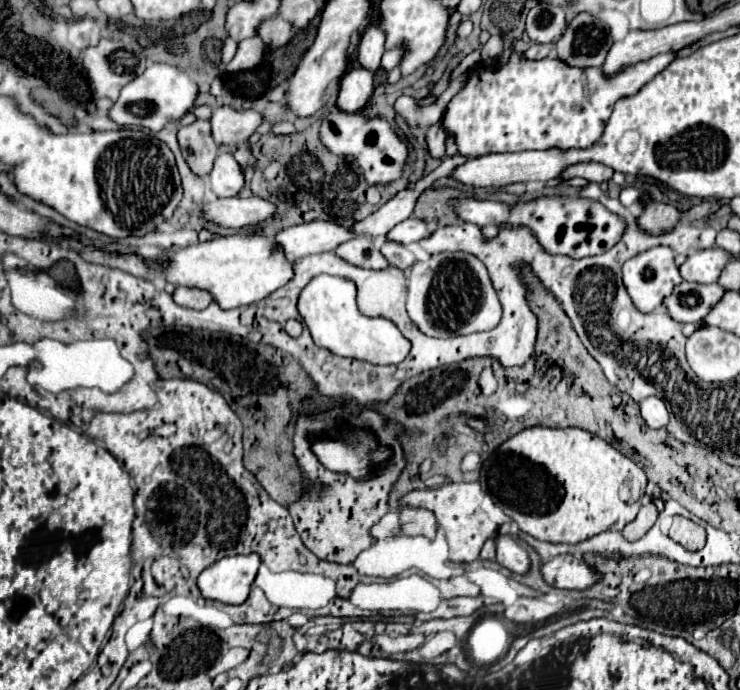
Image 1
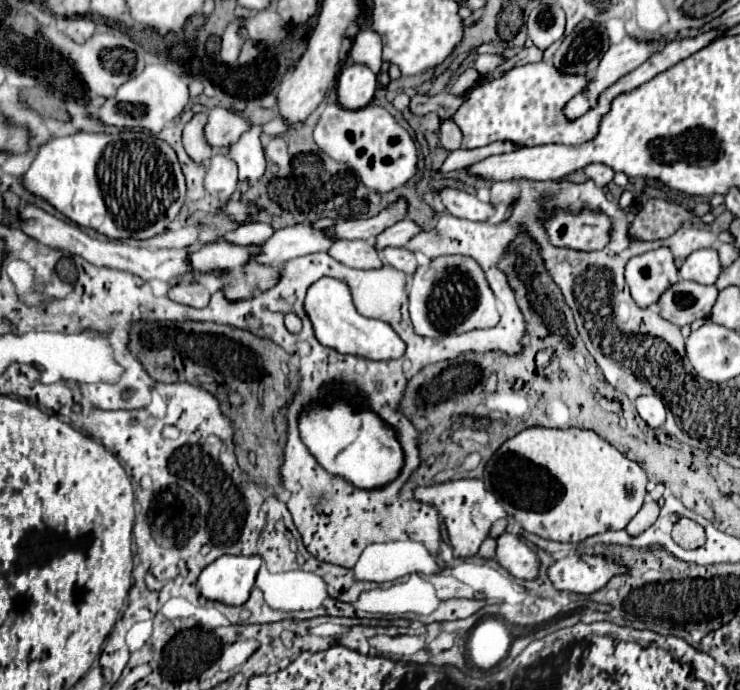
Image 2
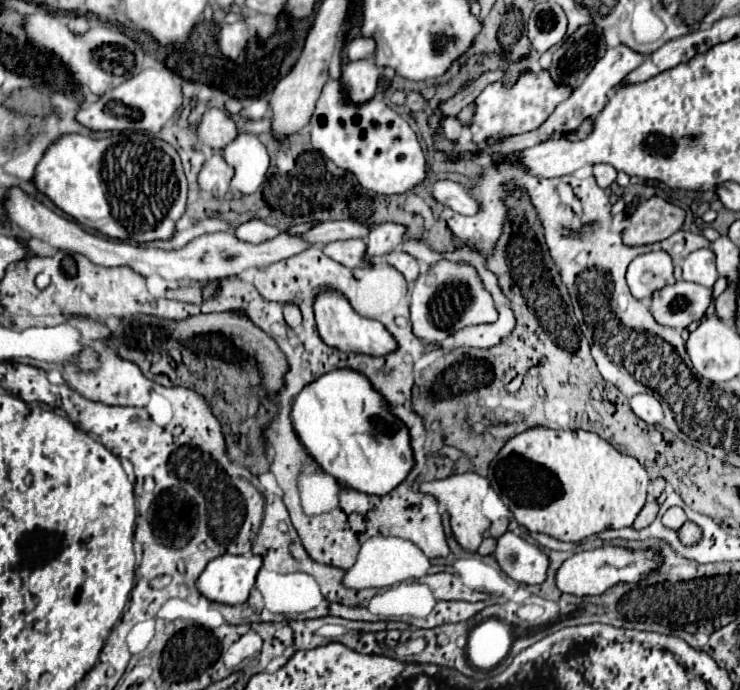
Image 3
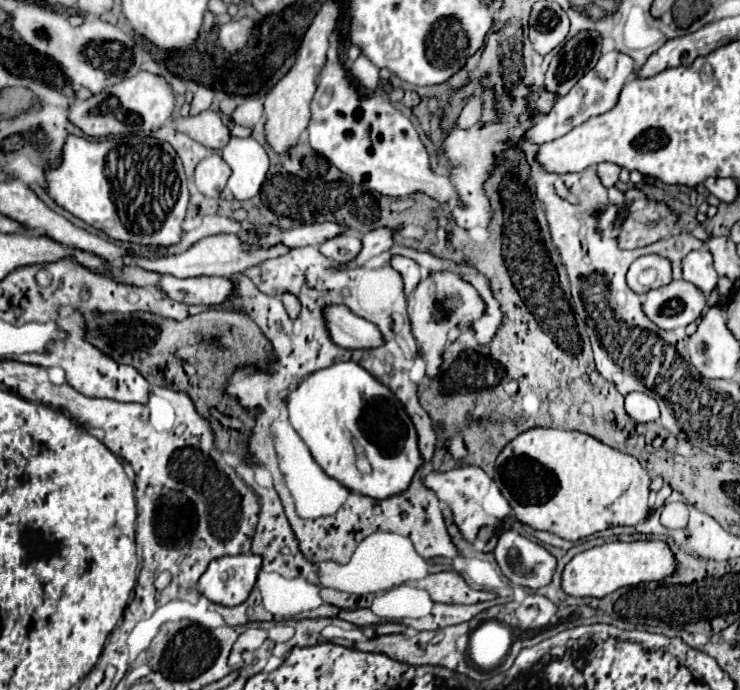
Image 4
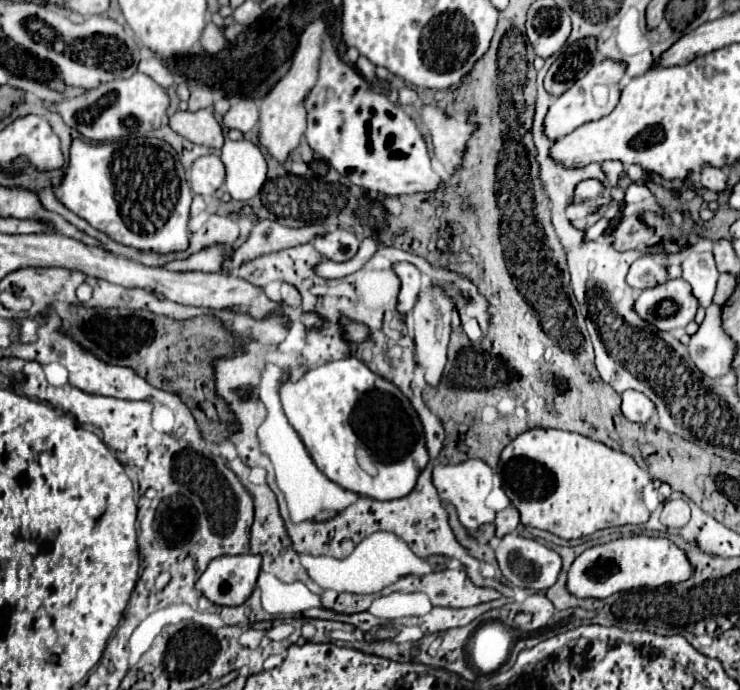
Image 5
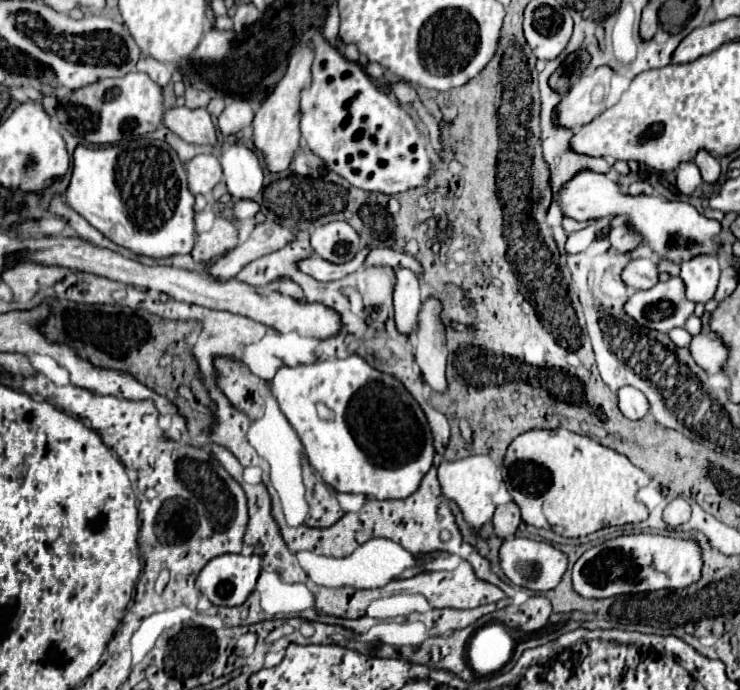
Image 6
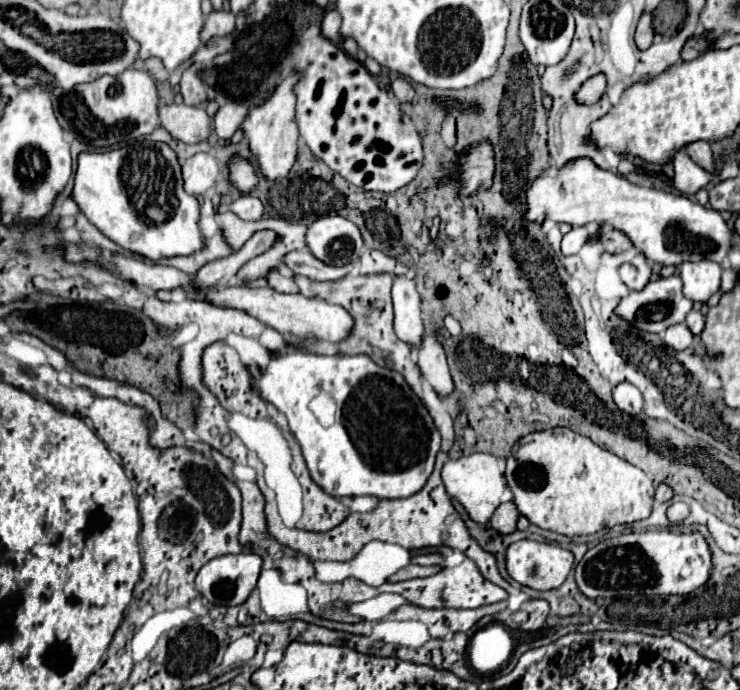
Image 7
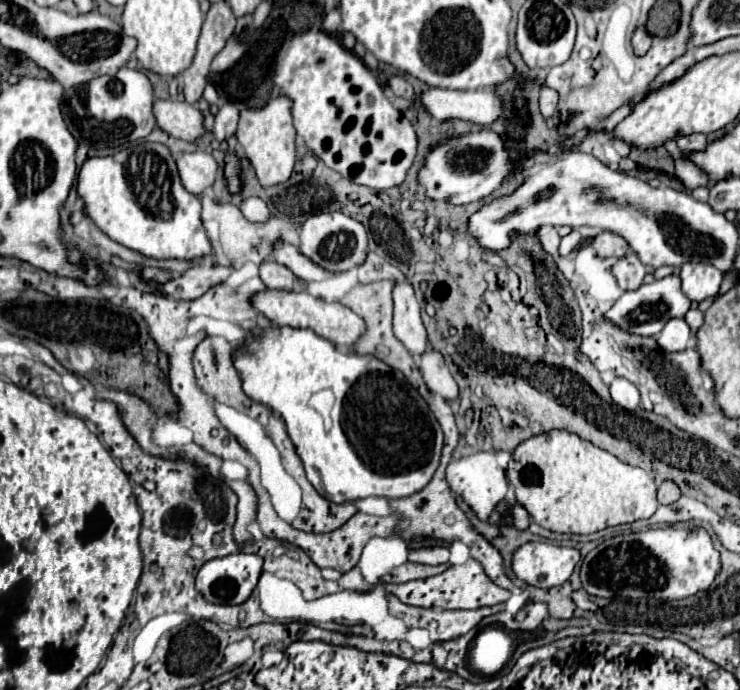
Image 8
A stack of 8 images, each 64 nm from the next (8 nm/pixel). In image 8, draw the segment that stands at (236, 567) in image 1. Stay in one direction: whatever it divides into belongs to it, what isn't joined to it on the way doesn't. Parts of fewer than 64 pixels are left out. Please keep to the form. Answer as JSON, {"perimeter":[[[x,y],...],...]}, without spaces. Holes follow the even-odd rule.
{"perimeter":[[[244,552],[208,560],[196,576],[196,588],[212,604],[242,604],[248,600],[248,596],[258,584],[258,578],[262,574],[262,562],[264,560],[258,554],[244,554]]]}

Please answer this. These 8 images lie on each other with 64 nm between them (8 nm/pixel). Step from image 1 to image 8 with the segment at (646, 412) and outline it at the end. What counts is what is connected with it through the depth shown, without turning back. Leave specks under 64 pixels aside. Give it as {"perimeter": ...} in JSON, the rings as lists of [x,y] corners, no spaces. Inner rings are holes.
{"perimeter":[[[614,378],[612,380],[610,396],[618,406],[622,406],[626,410],[634,410],[638,406],[638,402],[640,402],[638,388],[632,382],[628,382],[626,378]]]}

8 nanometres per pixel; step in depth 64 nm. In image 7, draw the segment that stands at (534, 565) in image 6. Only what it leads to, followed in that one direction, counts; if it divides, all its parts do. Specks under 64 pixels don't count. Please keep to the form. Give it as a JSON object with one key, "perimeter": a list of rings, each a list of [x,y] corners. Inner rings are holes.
{"perimeter":[[[520,540],[520,542],[514,542],[508,546],[506,550],[506,570],[508,574],[528,586],[528,588],[534,588],[534,590],[552,590],[552,588],[558,588],[566,576],[570,574],[574,566],[574,554],[566,548],[560,548],[556,544],[550,544],[550,542],[536,542],[536,540]]]}

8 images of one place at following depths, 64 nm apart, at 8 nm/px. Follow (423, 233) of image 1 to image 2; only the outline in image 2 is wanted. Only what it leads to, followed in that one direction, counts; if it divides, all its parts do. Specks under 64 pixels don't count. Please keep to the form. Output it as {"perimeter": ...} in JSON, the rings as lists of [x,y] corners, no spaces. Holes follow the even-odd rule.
{"perimeter":[[[400,220],[396,222],[394,226],[386,228],[384,232],[380,232],[376,238],[374,238],[374,248],[376,250],[384,250],[386,246],[394,246],[394,248],[402,248],[406,246],[406,242],[418,234],[420,228],[412,222],[412,220]]]}

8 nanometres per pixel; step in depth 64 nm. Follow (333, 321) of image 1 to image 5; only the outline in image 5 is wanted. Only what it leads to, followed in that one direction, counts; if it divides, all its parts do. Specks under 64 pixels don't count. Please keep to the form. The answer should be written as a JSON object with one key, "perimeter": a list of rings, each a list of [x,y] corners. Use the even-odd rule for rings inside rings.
{"perimeter":[[[342,320],[344,322],[344,338],[350,342],[364,342],[368,338],[368,330],[362,324],[350,322],[350,320]]]}

